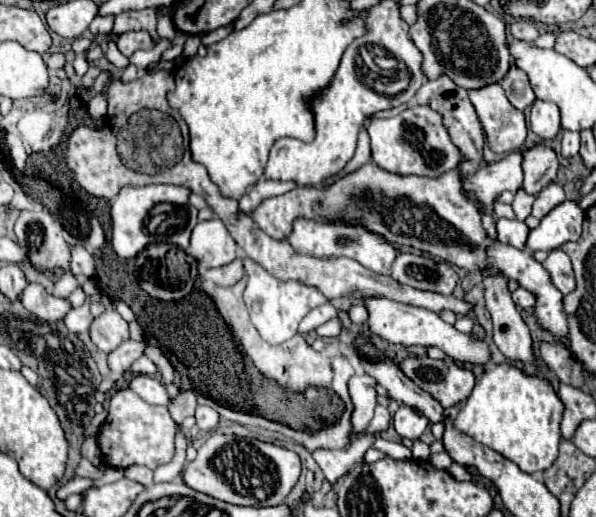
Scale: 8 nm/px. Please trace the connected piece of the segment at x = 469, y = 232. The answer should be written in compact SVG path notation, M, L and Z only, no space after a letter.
M370 162L360 170L340 178L332 186L306 186L282 196L268 198L252 214L254 222L276 240L284 240L296 216L314 220L344 218L364 224L368 230L382 234L392 244L412 246L416 250L428 252L466 272L496 270L504 278L516 280L518 286L530 290L536 296L534 316L542 330L550 332L554 338L568 338L568 322L562 306L564 294L550 282L550 274L540 262L534 260L528 250L518 250L514 246L510 246L510 250L494 250L496 242L486 234L478 208L462 194L458 170L450 170L438 178L420 178L390 174Z

